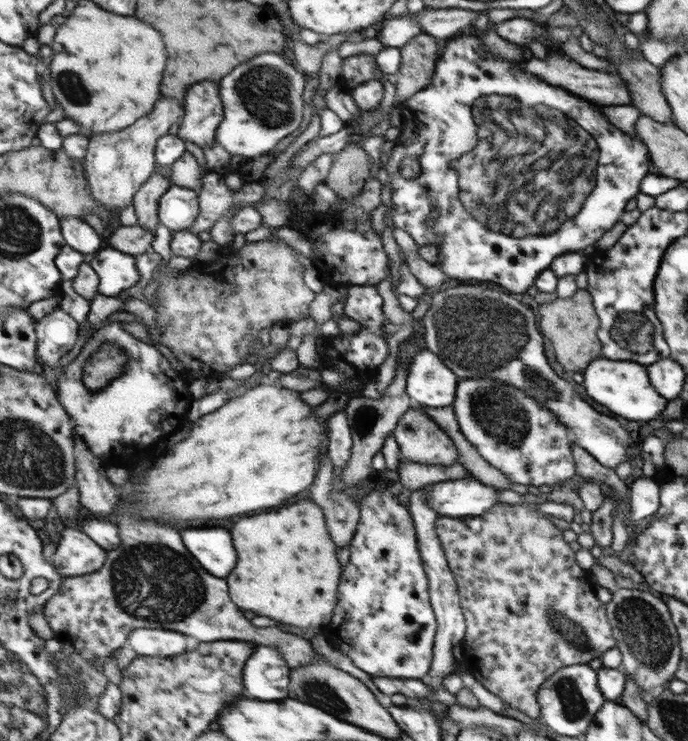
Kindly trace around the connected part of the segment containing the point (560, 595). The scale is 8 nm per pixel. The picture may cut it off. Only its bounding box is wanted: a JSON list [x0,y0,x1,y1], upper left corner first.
[434,503,616,719]

